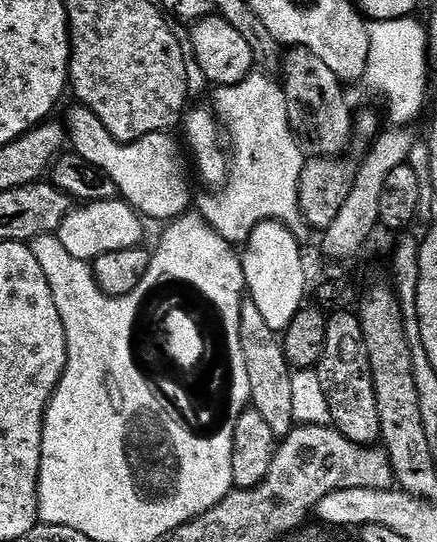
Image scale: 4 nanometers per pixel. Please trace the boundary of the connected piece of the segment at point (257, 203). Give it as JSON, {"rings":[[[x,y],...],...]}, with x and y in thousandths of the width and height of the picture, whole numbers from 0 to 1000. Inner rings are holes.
{"rings":[[[577,133],[531,159],[506,159],[490,168],[490,208],[515,234],[524,256],[524,312],[519,332],[499,354],[483,354],[458,380],[451,393],[531,450],[563,448],[565,439],[588,421],[593,410],[627,406],[659,417],[677,439],[700,443],[716,432],[700,406],[689,399],[684,384],[684,334],[693,315],[698,286],[675,256],[675,242],[666,236],[666,205],[648,177],[645,157],[627,142],[600,133]]]}

